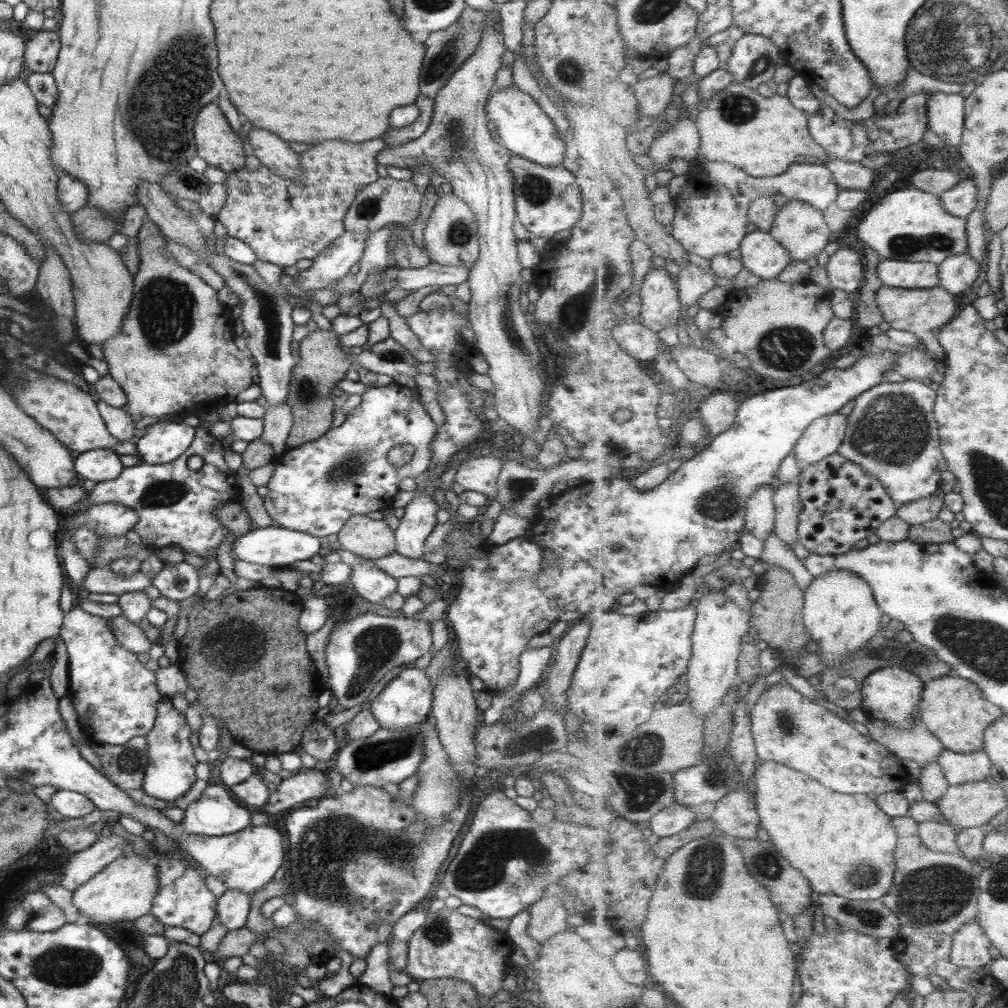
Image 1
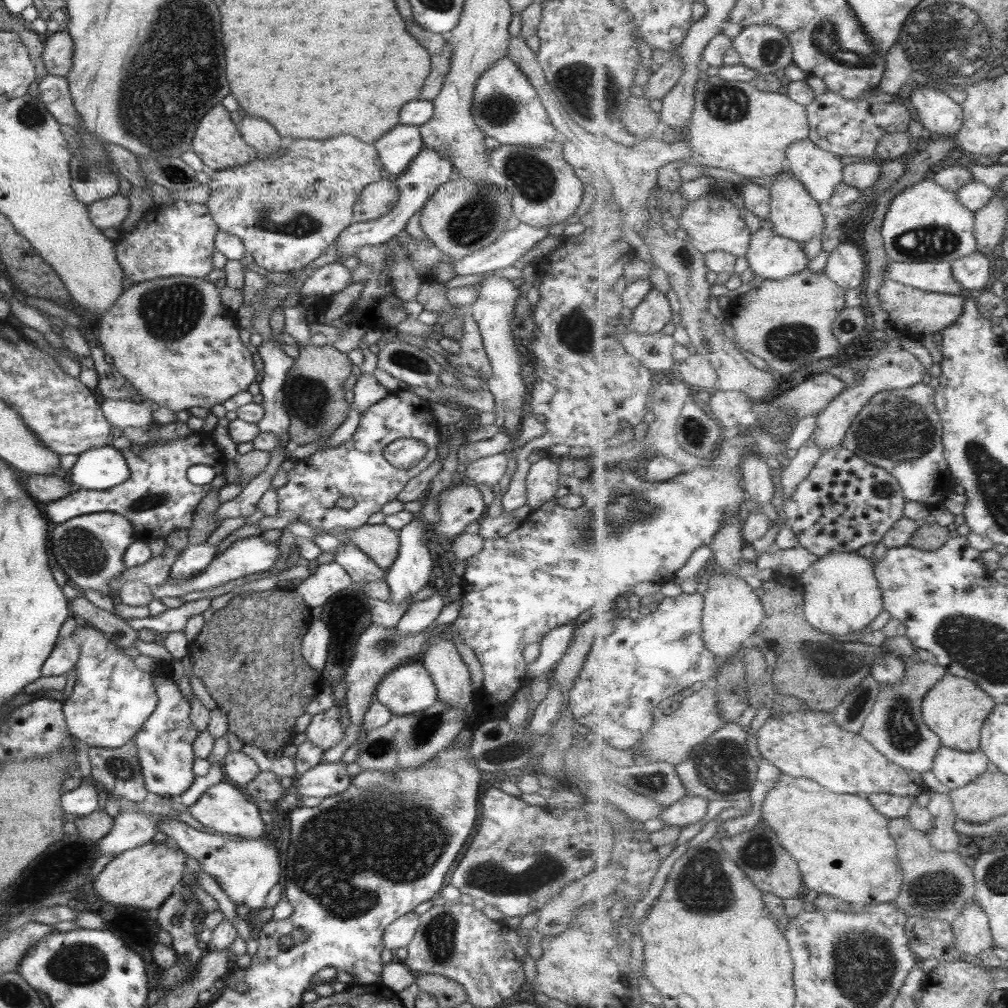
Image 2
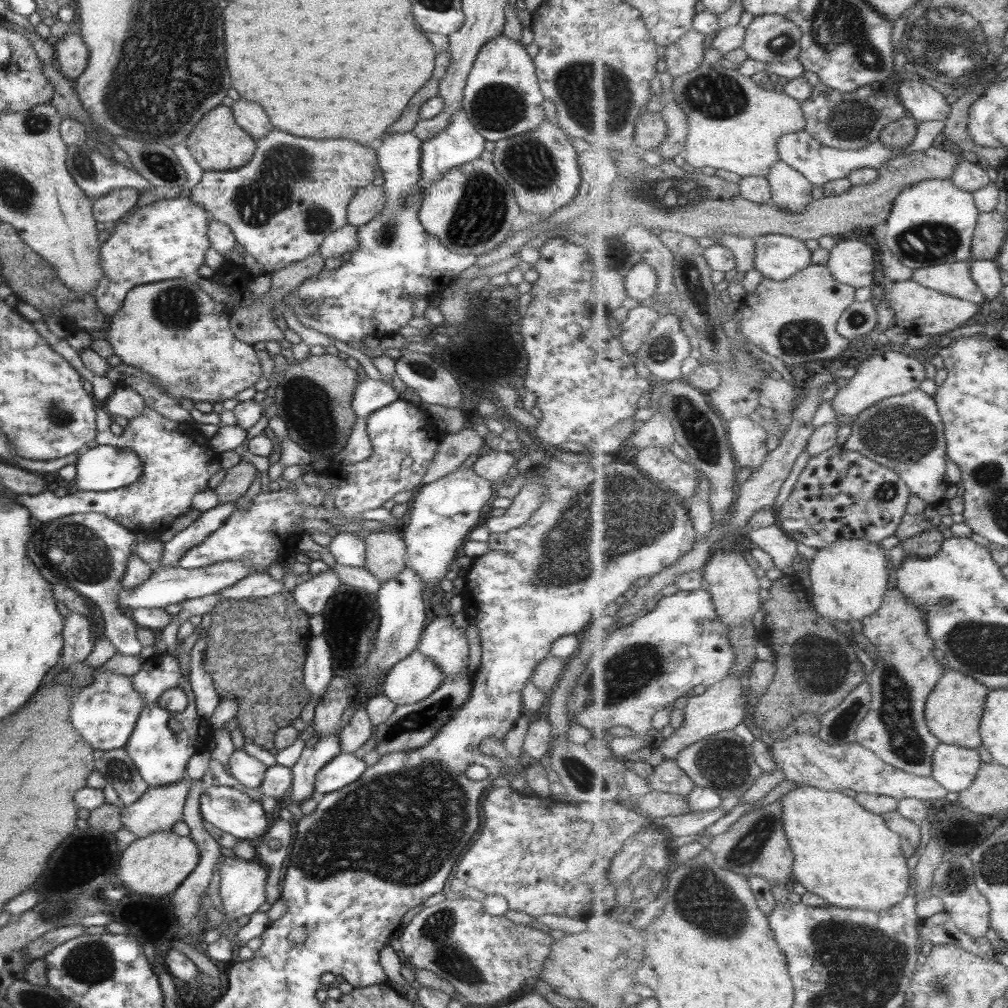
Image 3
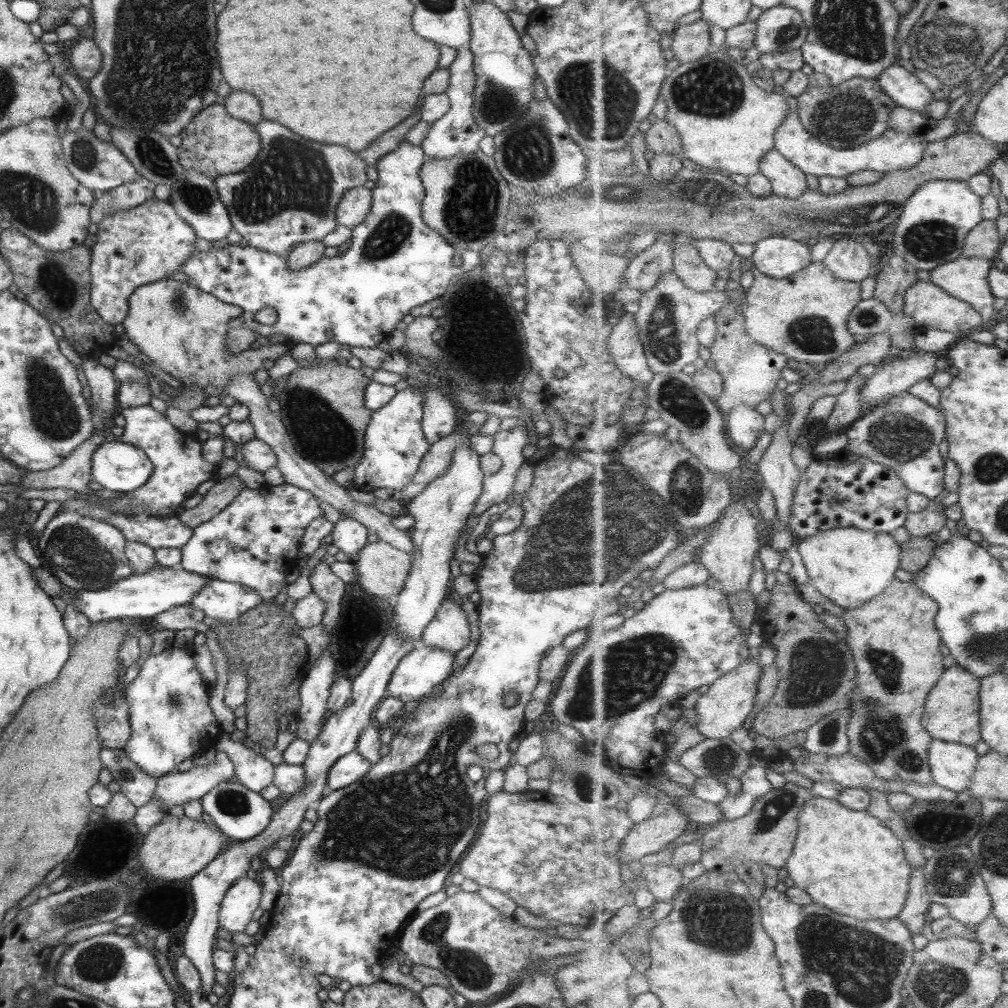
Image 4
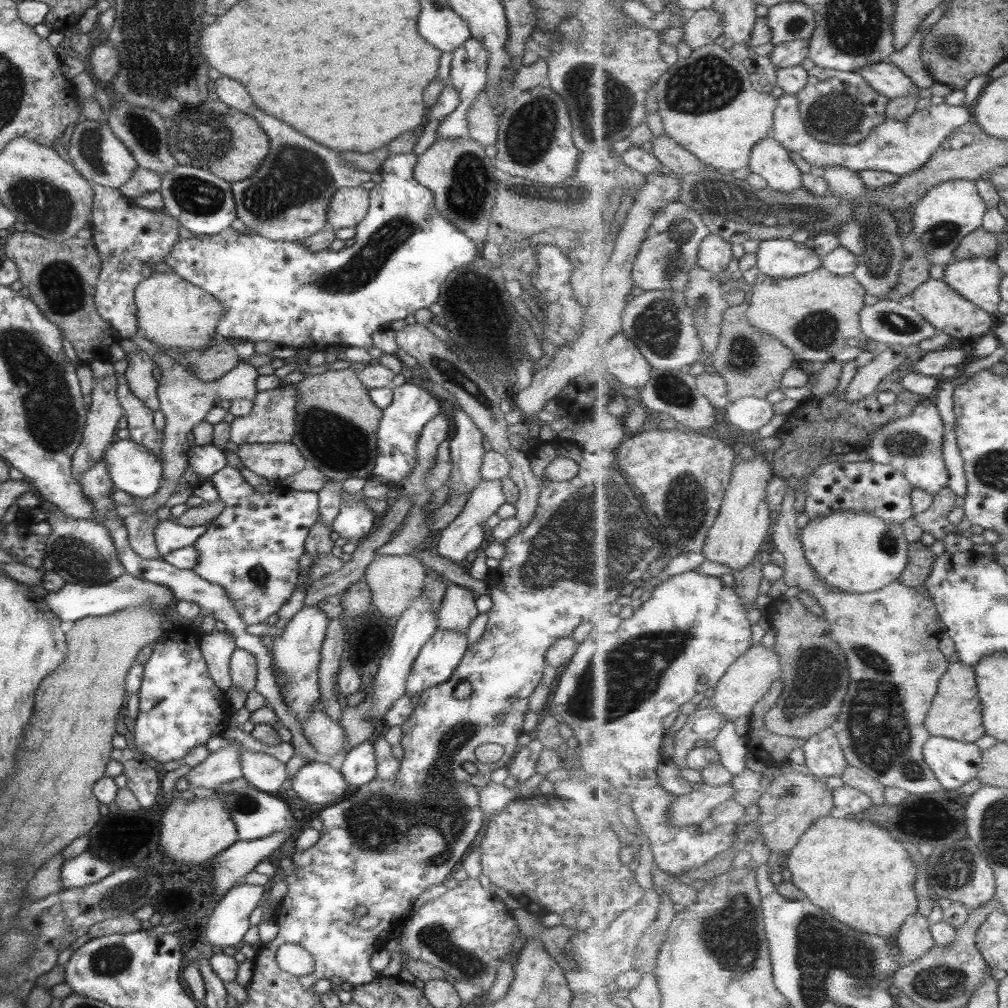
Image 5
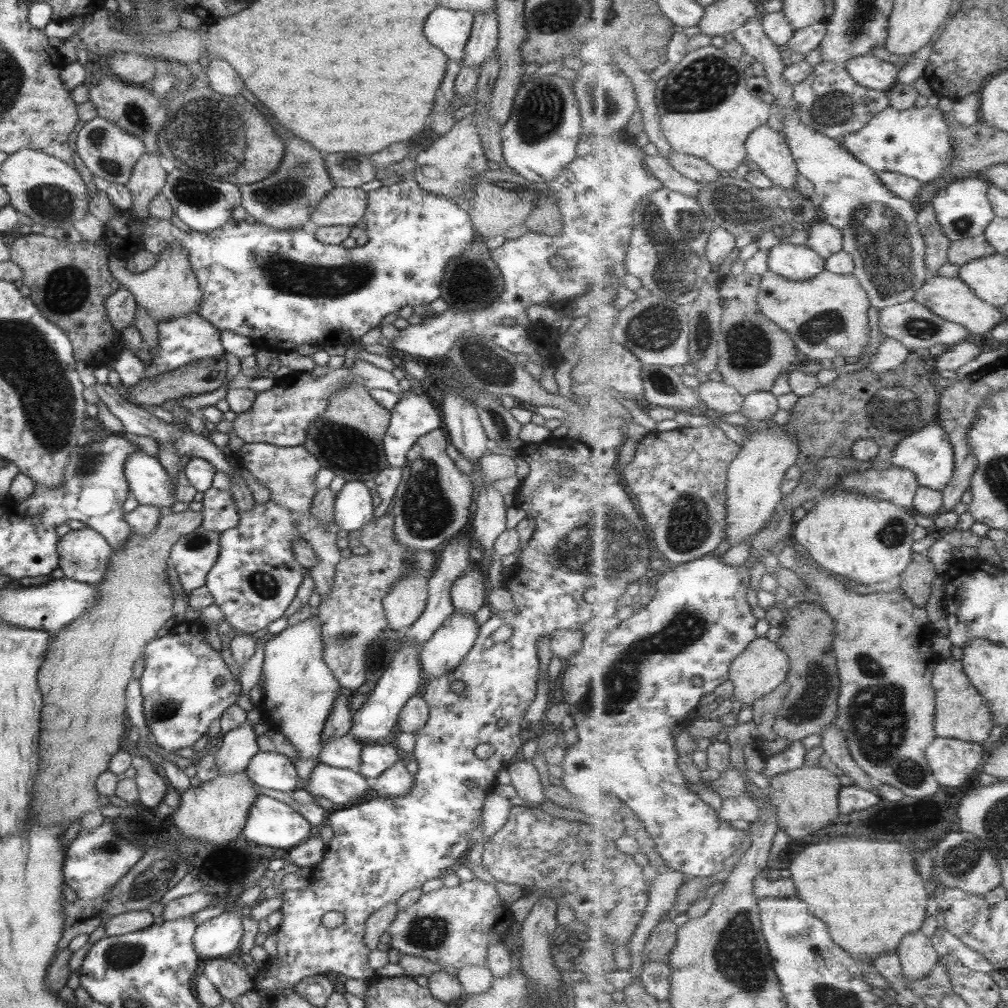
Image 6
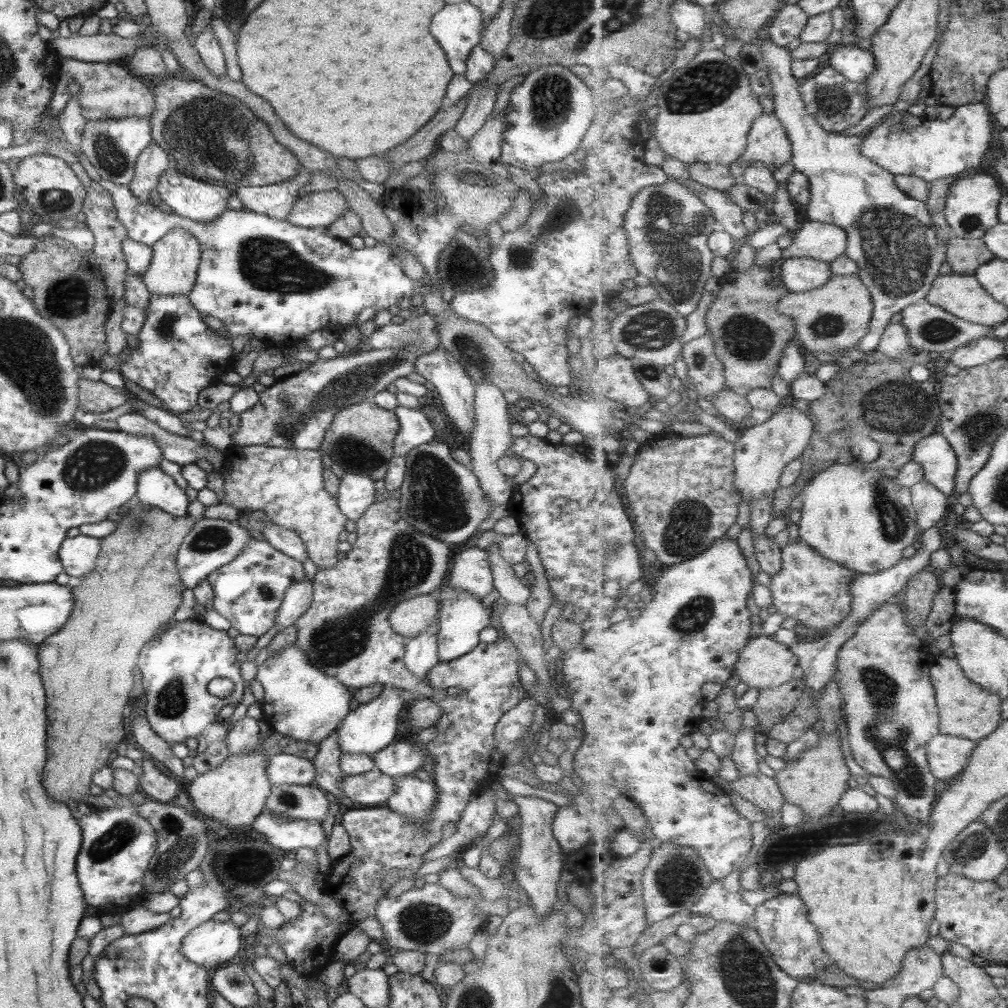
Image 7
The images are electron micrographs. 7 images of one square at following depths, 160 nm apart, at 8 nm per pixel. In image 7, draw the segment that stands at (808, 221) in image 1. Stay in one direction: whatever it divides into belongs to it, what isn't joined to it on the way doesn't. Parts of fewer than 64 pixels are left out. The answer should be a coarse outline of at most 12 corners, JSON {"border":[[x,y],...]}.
{"border":[[775,112],[753,124],[742,161],[792,161],[792,140]]}

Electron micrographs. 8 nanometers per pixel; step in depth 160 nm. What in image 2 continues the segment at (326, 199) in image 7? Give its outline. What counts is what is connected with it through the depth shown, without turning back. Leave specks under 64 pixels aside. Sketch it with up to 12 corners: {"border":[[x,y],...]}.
{"border":[[387,179],[365,186],[353,205],[353,222],[373,221],[397,203]]}

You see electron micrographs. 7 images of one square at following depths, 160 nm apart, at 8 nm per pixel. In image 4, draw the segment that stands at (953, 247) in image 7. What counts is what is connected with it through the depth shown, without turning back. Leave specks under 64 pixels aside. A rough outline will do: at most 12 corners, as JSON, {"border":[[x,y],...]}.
{"border":[[984,219],[968,234],[964,257],[995,261],[1004,237]]}

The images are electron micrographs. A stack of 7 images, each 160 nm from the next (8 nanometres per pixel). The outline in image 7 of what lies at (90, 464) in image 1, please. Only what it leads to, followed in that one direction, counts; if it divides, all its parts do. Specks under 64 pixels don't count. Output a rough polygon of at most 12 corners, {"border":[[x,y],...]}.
{"border":[[159,467],[143,469],[136,502],[187,517],[187,496]]}

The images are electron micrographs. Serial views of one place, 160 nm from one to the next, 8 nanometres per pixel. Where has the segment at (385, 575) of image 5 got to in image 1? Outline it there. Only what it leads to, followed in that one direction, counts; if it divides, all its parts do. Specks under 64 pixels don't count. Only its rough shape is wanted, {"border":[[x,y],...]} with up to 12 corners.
{"border":[[347,517],[341,549],[369,561],[394,551],[383,518]]}

